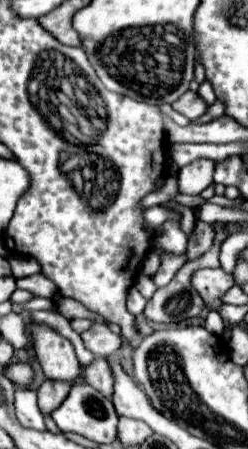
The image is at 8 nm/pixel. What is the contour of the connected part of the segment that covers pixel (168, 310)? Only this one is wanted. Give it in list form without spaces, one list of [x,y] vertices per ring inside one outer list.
[[[213,223],[213,227],[215,227],[213,247],[211,247],[205,255],[201,255],[199,259],[187,261],[187,263],[177,271],[177,275],[173,277],[173,281],[171,281],[169,285],[157,289],[155,295],[147,301],[145,317],[147,317],[149,321],[153,321],[153,323],[179,323],[179,321],[183,321],[183,319],[197,317],[197,315],[201,313],[201,309],[203,309],[205,303],[203,303],[203,299],[199,297],[199,293],[191,287],[191,275],[193,275],[193,271],[197,271],[197,269],[201,269],[201,267],[219,267],[219,245],[221,245],[221,241],[225,239],[225,233],[223,233],[223,223]]]

